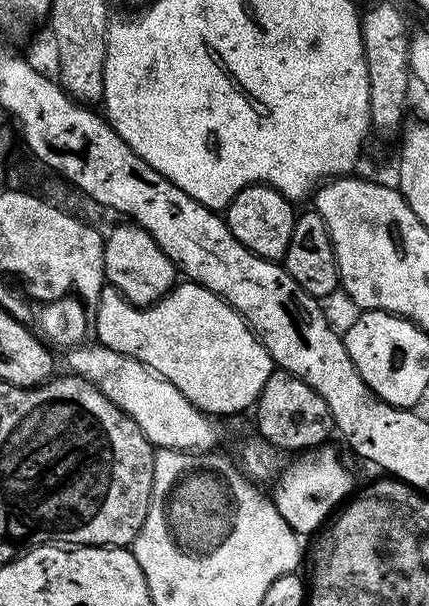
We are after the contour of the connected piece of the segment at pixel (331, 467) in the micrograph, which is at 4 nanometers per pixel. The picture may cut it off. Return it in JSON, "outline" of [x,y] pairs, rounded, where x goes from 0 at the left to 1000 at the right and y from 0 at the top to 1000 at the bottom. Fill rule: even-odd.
{"outline":[[[741,739],[695,754],[702,757],[678,764],[636,802],[636,833],[650,851],[660,851],[660,858],[669,858],[674,870],[697,884],[737,883],[760,866],[769,850],[816,820],[814,807],[823,802],[823,789],[814,784],[811,772],[786,757],[783,746],[767,741]]]}

